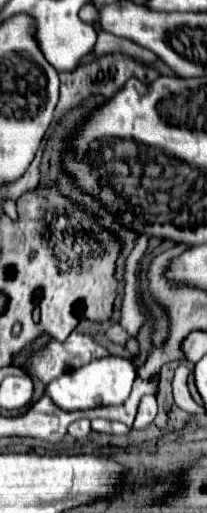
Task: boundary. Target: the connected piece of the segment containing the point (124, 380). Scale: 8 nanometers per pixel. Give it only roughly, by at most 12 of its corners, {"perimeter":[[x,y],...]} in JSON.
{"perimeter":[[104,356],[46,384],[68,412],[122,404],[136,368]]}

